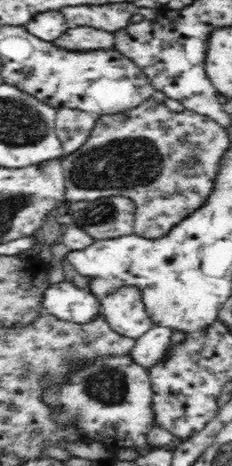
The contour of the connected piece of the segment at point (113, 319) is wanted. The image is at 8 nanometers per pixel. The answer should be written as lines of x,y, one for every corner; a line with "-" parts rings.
120,286
112,294
101,297
100,304
101,314
111,329
126,338
140,338
154,325
135,286

